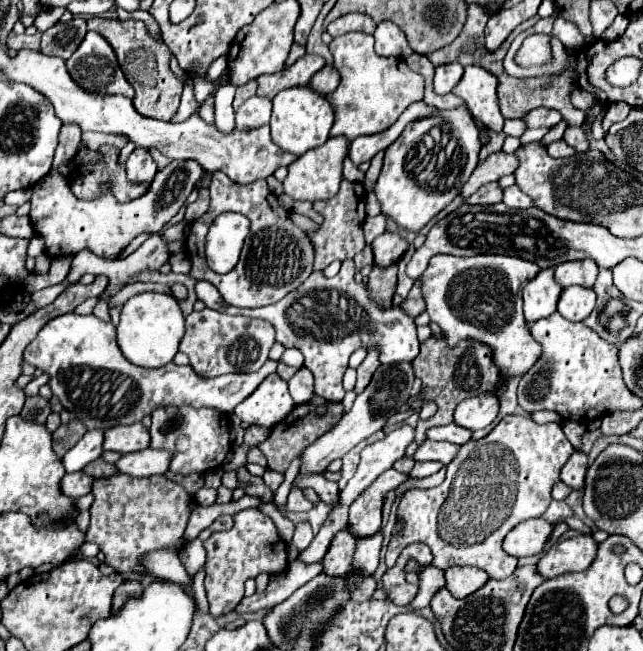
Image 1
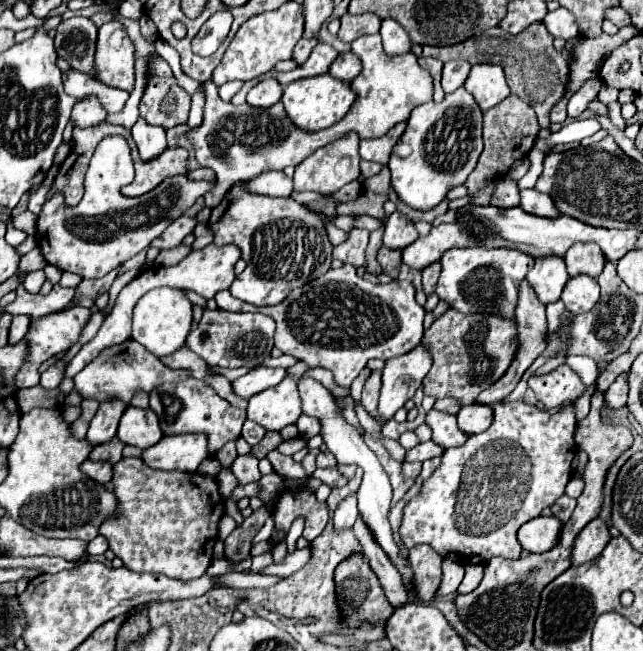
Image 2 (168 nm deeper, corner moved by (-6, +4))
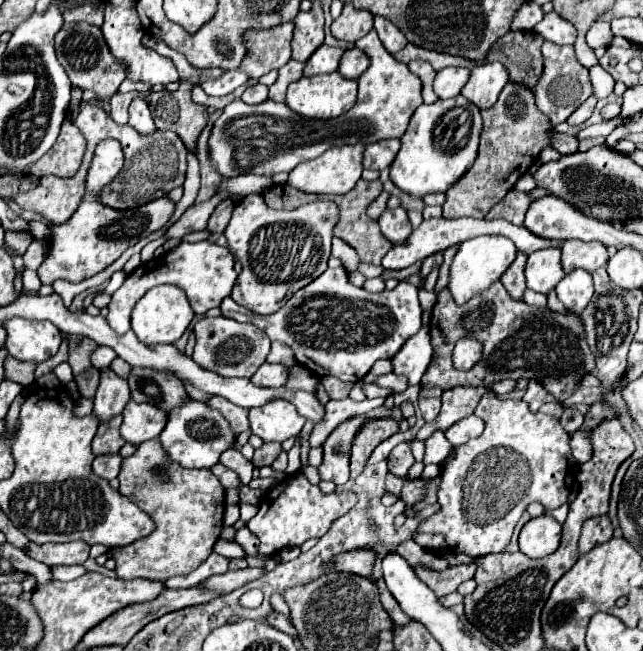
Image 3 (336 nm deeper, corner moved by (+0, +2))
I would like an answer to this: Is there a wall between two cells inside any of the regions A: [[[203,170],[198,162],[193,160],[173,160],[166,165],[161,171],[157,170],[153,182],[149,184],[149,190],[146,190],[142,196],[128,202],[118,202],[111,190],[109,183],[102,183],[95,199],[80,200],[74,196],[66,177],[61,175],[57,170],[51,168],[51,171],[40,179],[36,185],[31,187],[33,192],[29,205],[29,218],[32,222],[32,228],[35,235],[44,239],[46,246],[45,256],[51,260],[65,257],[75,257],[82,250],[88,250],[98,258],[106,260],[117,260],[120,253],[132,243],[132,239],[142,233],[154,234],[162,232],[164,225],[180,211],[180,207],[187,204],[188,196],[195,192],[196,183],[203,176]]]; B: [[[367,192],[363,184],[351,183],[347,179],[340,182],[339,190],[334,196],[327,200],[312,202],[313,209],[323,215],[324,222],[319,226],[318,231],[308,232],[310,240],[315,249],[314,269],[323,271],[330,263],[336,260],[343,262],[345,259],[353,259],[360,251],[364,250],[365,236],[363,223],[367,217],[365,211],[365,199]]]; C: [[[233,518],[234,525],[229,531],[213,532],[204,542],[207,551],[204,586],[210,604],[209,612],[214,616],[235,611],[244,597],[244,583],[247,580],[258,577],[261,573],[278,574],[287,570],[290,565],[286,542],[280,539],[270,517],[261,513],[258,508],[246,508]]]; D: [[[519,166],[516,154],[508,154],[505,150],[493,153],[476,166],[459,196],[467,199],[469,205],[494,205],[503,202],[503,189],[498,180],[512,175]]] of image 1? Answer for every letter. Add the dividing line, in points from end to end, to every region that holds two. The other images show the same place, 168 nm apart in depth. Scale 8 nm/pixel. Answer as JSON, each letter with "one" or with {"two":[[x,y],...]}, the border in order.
{"A":"one","B":"one","C":"one","D":{"two":[[496,182],[491,181],[482,184],[466,198]]}}

